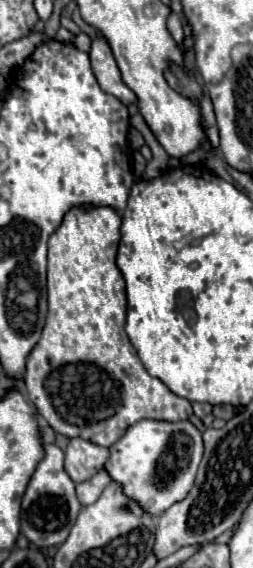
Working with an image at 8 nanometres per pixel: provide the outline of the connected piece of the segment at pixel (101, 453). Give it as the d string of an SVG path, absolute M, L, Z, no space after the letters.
M72 438L66 448L64 470L74 482L84 482L98 474L108 460L108 448L96 446L84 438Z

